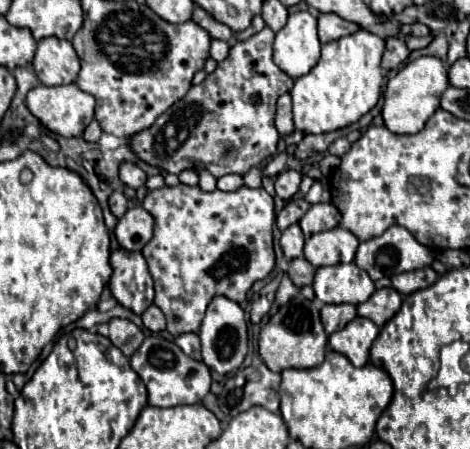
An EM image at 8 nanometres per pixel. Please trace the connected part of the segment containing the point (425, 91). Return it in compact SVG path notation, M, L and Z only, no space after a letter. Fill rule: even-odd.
M419 57L401 67L385 87L385 103L383 103L383 119L385 127L393 133L419 133L427 119L439 109L439 99L443 91L449 87L447 65L439 57Z

